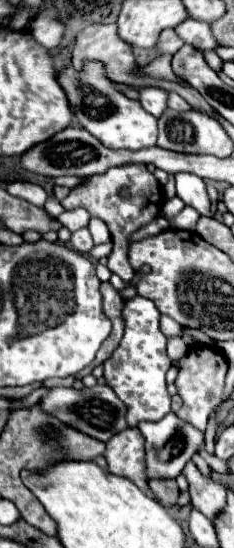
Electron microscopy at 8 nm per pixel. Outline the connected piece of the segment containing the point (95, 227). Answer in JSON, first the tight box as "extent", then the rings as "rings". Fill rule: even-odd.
{"extent":[87,218,111,244],"rings":[[[91,218],[91,222],[89,222],[87,228],[89,228],[91,236],[93,236],[93,244],[105,244],[105,242],[111,240],[109,230],[107,230],[107,226],[103,224],[101,218]]]}

